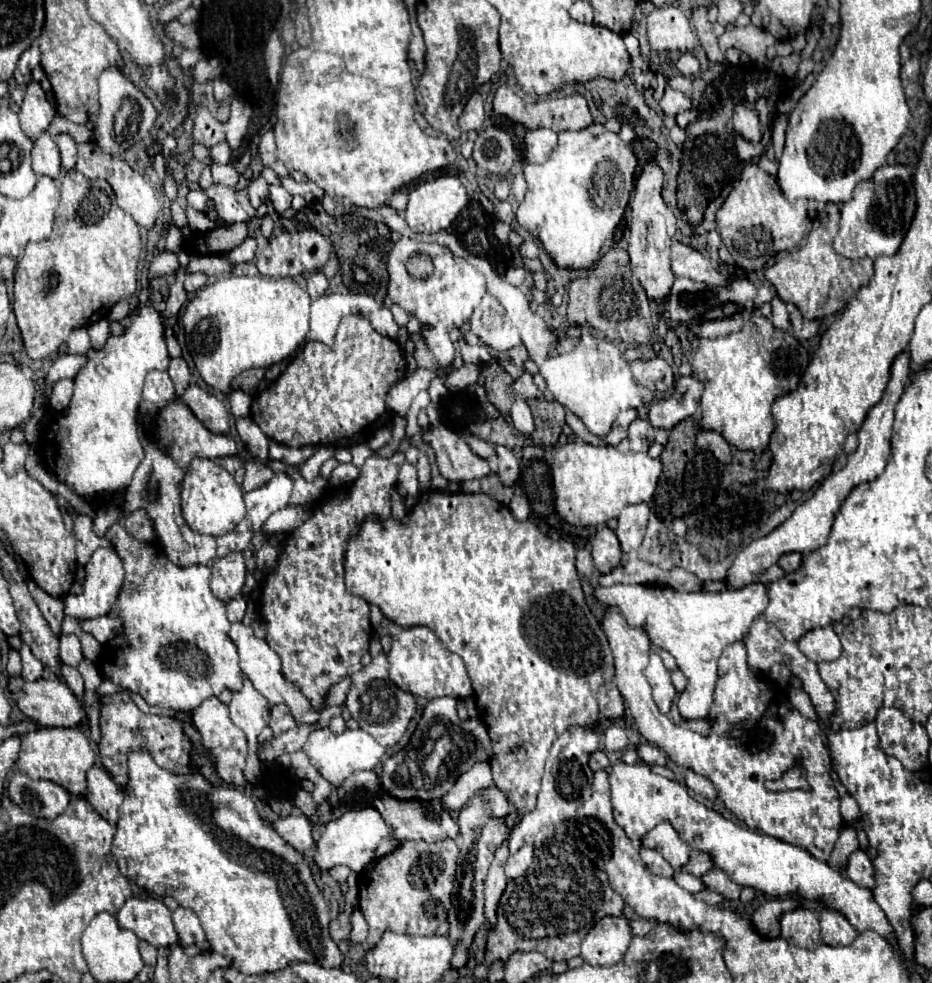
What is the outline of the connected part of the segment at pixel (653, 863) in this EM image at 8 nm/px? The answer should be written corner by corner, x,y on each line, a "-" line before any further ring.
640,846
640,856
642,856
644,864
648,866
648,870
650,870
652,874
666,876
666,878
672,878
672,876
674,876
672,866
662,858
662,854
660,854
658,850
650,850
650,848
642,848
642,846

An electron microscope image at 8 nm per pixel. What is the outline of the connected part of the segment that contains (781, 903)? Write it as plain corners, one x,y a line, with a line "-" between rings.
774,898
764,902
752,916
752,926
762,934
776,938
780,934
780,918
784,912
796,908
794,898

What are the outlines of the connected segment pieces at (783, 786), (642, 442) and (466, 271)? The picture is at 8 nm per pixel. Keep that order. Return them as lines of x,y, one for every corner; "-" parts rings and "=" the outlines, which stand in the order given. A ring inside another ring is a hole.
790,768
780,780
776,782
766,782
766,788
768,790
776,790
776,792
782,792
782,790
796,790
796,788
802,788
802,790
810,790
808,782
806,782
806,772
804,768
=
636,418
630,428
628,428
628,438
630,438
630,450
632,452
648,452
650,444
654,442
656,430
648,420
=
400,238
388,258
388,274
390,274
390,284
388,284
388,298
402,306
410,316
416,316
420,326
422,326
422,338
426,346
432,350
436,356
440,368
446,368
454,360
454,344
450,342
448,334
452,328
462,326
470,316
472,310
480,304
480,272
468,264
464,258
458,258
450,252
450,248
430,242
414,242
410,238
-
426,250
434,262
434,274
428,280
412,280
406,272
406,260
410,254

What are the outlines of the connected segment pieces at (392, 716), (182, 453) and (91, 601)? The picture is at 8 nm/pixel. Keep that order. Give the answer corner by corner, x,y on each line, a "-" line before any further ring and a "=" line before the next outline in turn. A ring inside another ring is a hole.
384,652
378,654
376,658
372,658
372,662
368,666
364,666
360,672
352,674
350,680
352,680
352,686
346,696
346,708
350,710
352,718
378,744
394,746
402,738
408,722
412,720
412,716
416,712
416,702
414,702
412,694
408,694
408,692
396,688
396,684
392,684
390,676
388,676
388,656
=
174,400
172,404
168,404
158,416
156,416
156,438
162,444
164,450
168,450
176,462
180,464
180,468
188,470
190,462
194,458
208,458
208,460
216,460
216,458
224,458
224,456
238,456
238,444
226,436
226,434
214,434
210,430
206,430
202,426
202,422
190,412
190,408
182,402
182,400
=
98,548
84,566
86,578
82,582
84,592
80,596
64,598
66,614
74,618
106,616
118,598
124,582
122,560
114,548

